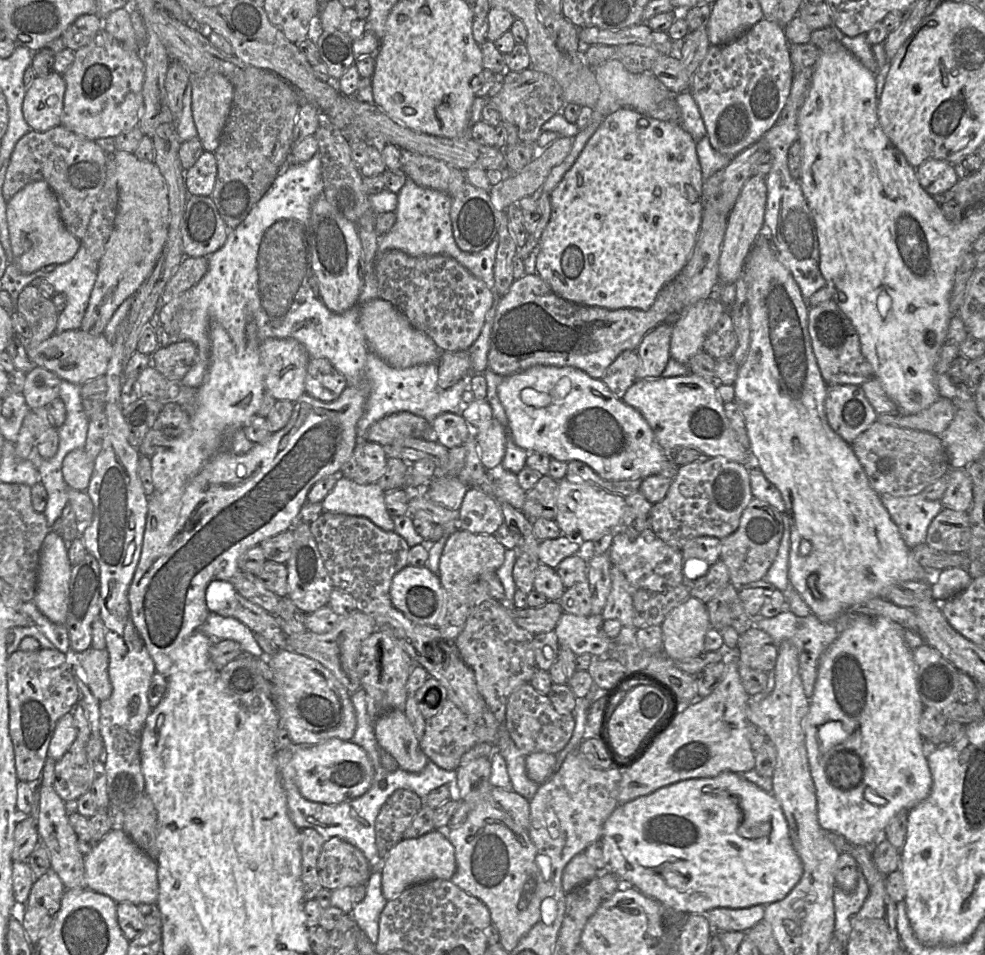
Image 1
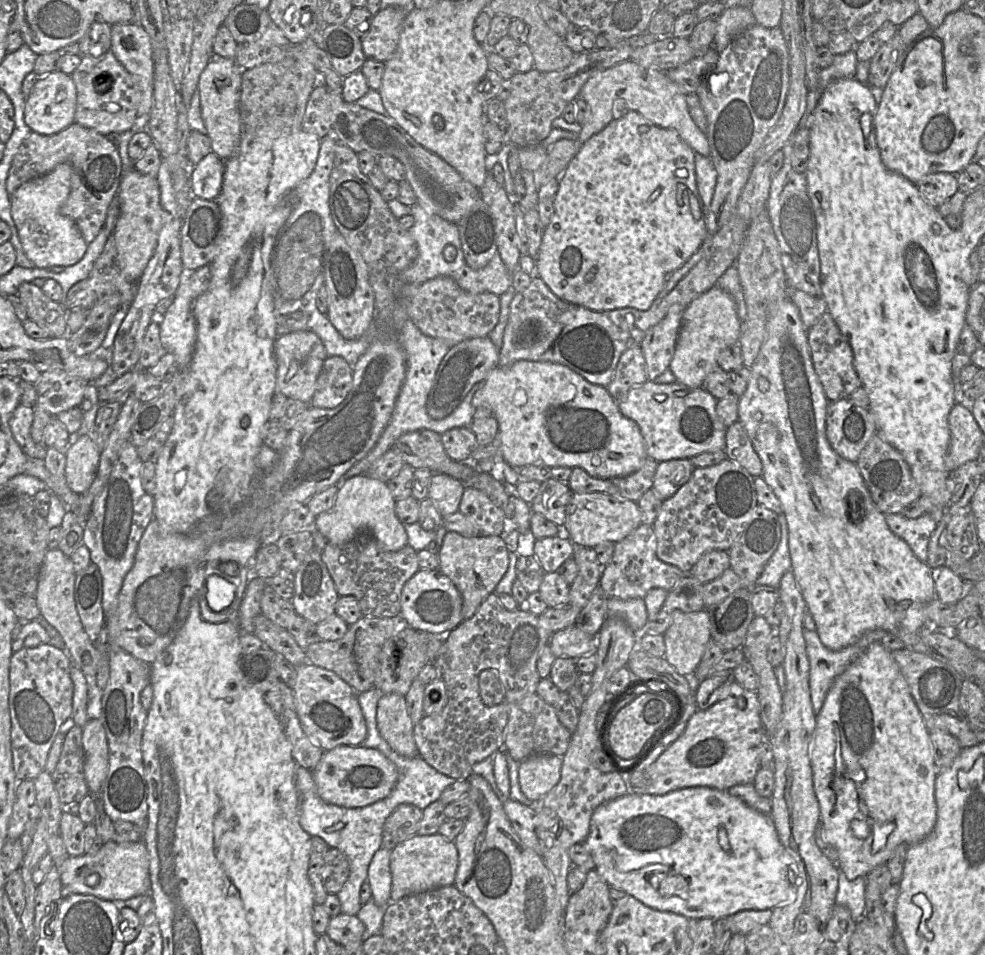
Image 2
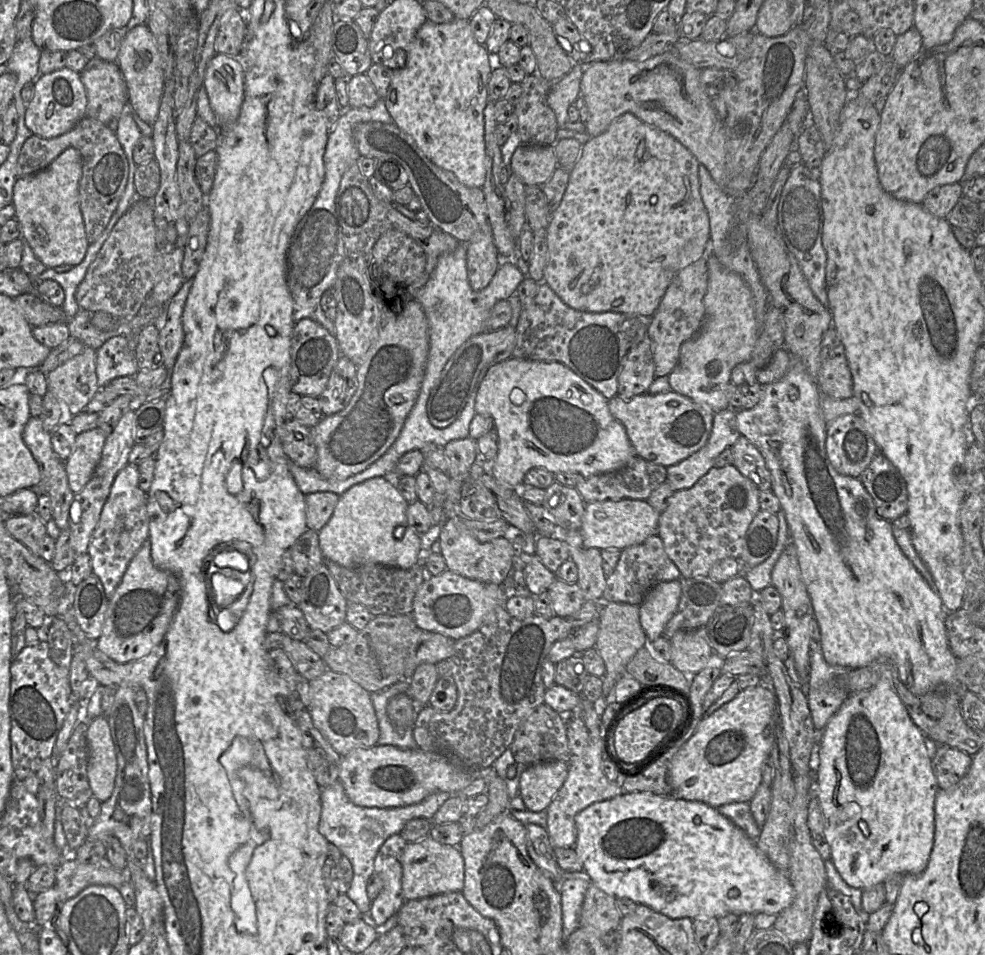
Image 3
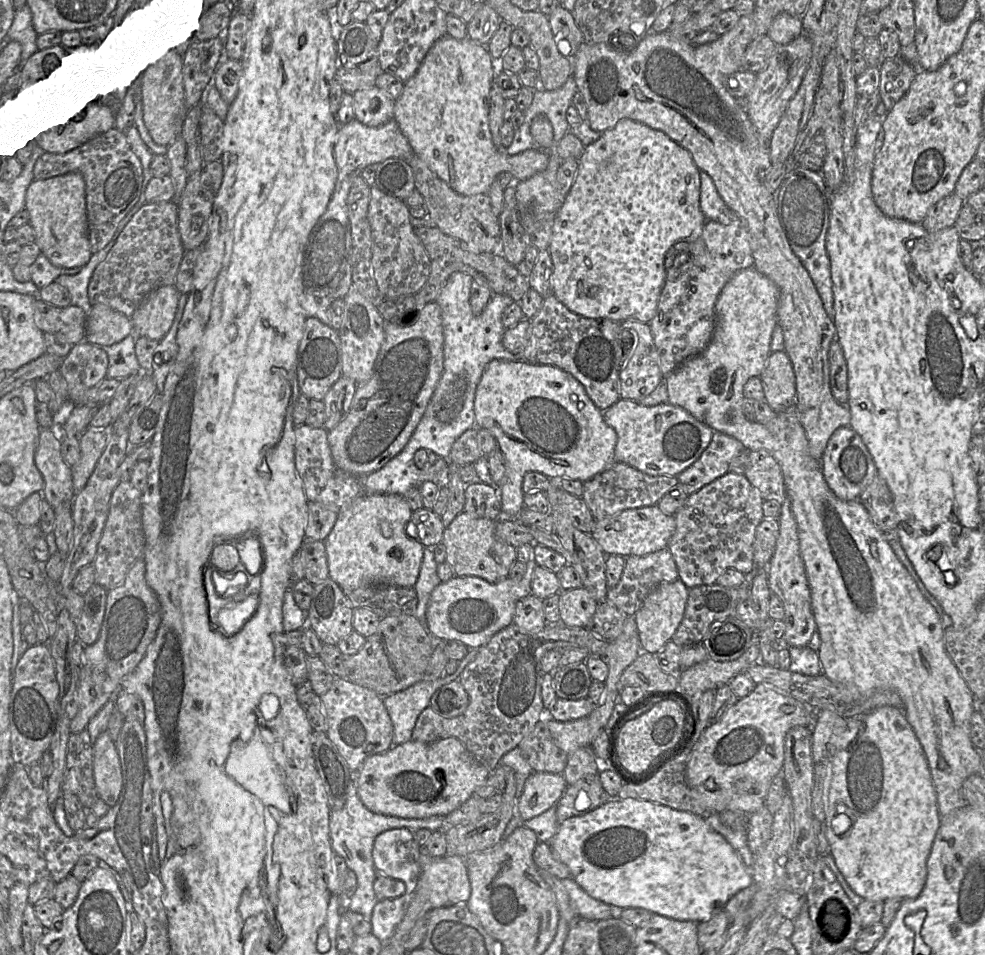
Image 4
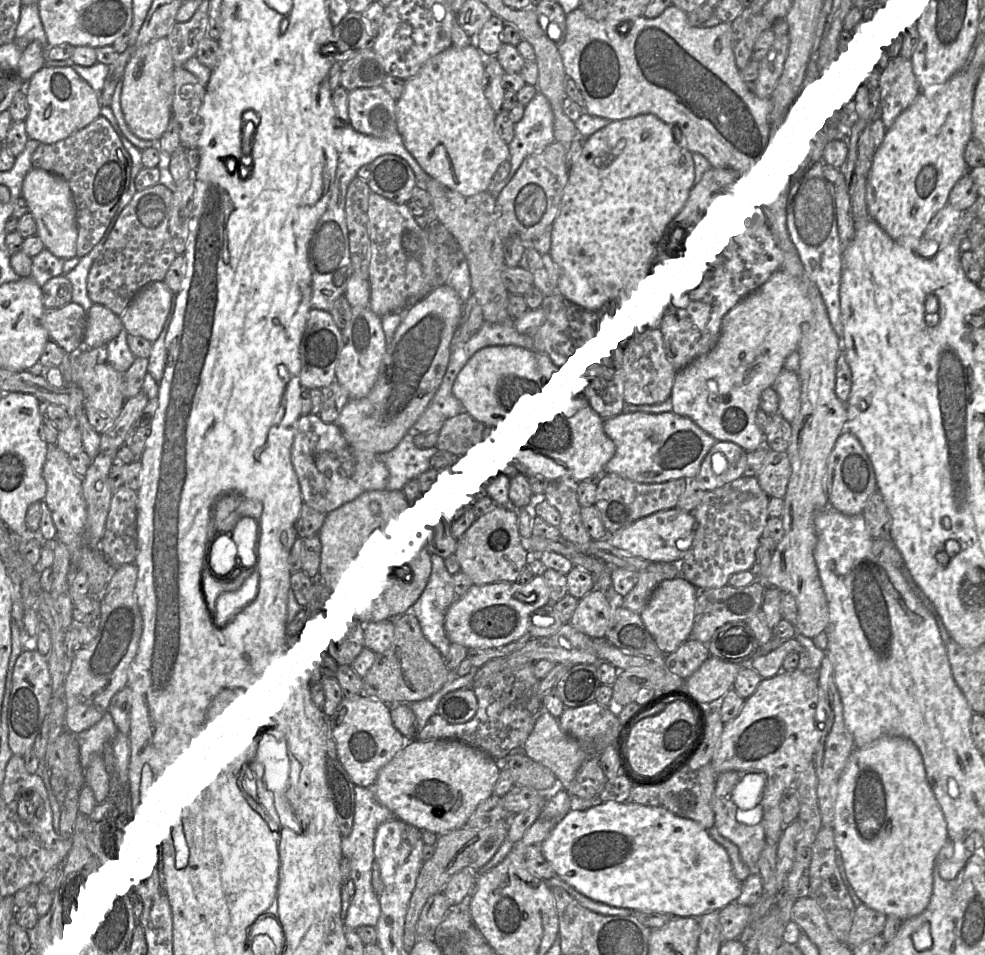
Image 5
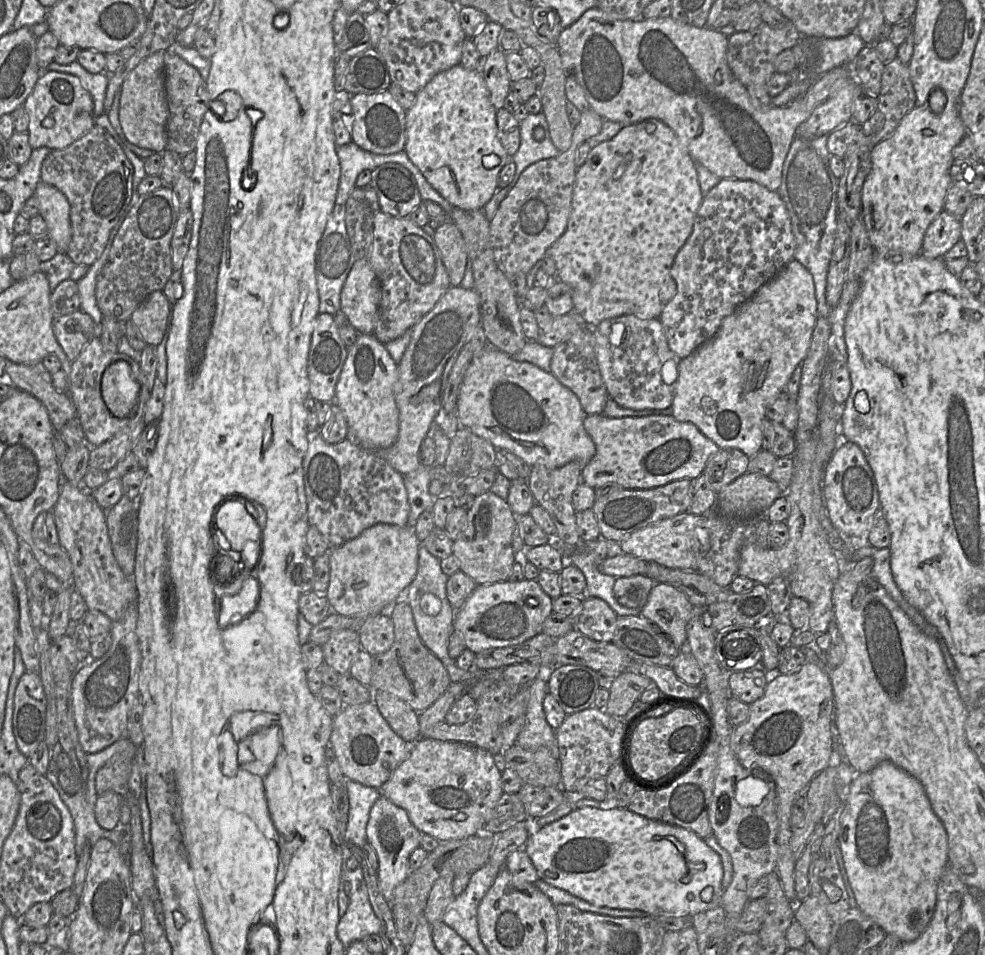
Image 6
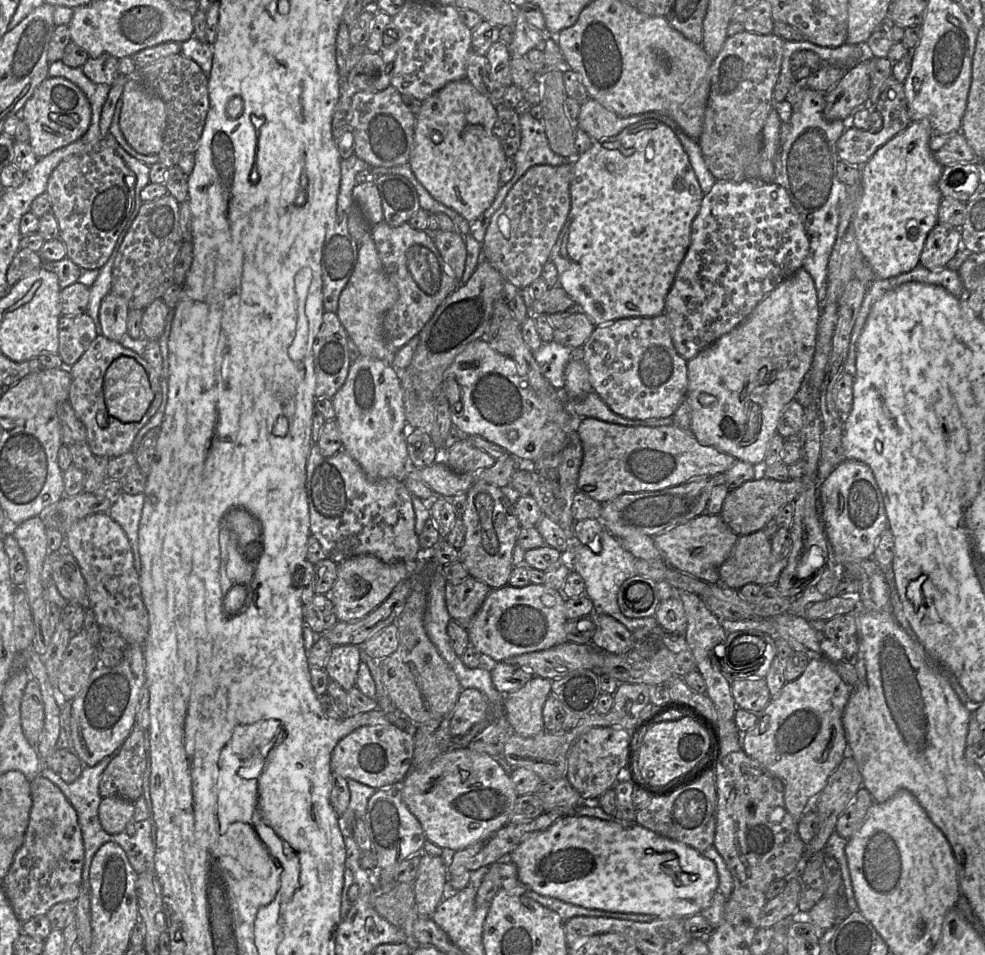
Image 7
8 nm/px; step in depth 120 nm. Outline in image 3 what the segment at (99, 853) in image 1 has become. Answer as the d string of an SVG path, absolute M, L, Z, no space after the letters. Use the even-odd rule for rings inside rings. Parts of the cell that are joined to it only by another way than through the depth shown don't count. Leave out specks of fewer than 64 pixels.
M69 856L56 869L55 887L61 895L61 901L77 896L90 885L119 888L126 882L131 882L129 869L115 869L106 857L96 864L84 864Z

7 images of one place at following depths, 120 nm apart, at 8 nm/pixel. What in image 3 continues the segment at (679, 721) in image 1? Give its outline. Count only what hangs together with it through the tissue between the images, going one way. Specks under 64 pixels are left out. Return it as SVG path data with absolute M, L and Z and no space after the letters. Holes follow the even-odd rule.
M768 684L740 690L734 699L725 703L699 722L695 733L672 757L668 769L668 783L672 796L703 802L714 808L734 802L750 802L762 783L762 765L770 756L775 730L778 703Z

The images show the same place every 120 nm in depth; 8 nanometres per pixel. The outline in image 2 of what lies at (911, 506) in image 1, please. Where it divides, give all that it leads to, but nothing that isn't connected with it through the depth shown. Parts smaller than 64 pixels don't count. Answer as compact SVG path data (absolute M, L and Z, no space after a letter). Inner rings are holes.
M901 513L885 514L885 518L891 531L909 545L920 561L926 563L930 536L937 525L934 518L929 513L915 519Z

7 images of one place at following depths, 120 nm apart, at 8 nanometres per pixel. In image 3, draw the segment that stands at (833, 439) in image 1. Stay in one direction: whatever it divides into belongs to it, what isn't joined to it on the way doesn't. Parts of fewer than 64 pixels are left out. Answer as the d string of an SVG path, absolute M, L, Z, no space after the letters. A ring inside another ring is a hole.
M791 355L789 369L785 376L779 381L761 385L759 402L751 409L738 410L736 423L740 434L760 451L771 473L772 492L778 498L786 517L791 541L796 547L801 576L812 602L814 618L820 628L819 645L824 659L830 665L849 669L871 665L893 665L900 681L915 695L924 695L940 684L955 685L962 690L956 674L956 657L947 643L945 619L950 612L944 609L939 593L932 591L912 562L903 554L893 537L892 524L877 514L874 501L860 478L841 475L832 466L825 447L828 423L823 417L820 399L821 391L817 381L810 376L801 360Z

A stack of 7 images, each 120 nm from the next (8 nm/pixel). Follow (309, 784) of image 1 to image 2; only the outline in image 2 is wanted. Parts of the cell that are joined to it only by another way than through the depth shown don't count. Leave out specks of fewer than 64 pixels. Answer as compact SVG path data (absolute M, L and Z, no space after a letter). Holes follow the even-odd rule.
M339 745L324 751L311 774L318 795L325 802L348 808L364 807L385 798L398 779L398 771L393 762L379 750L362 745Z

